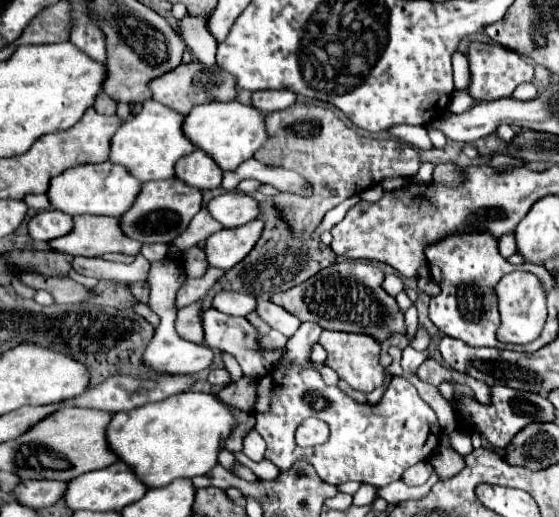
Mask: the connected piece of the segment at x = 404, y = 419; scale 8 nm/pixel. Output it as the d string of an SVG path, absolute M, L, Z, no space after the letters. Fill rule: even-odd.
M318 365L306 371L294 367L286 375L274 369L258 381L258 401L254 409L256 429L264 431L264 441L268 445L266 459L278 469L290 469L298 457L306 457L322 481L330 485L360 481L374 487L386 487L388 483L398 481L408 467L426 461L438 449L442 433L438 417L432 407L420 399L410 381L394 377L380 403L370 405L358 403L338 387L326 385L316 367ZM308 417L326 421L330 439L324 445L302 449L296 445L294 433Z

